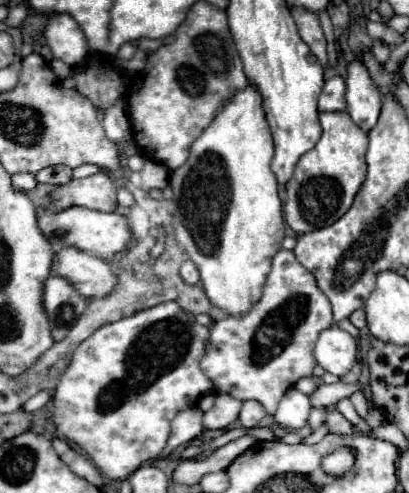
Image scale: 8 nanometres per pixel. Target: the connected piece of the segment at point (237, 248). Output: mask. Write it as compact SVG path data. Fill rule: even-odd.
M253 83L237 91L223 109L215 115L209 127L191 145L189 159L169 175L173 189L175 211L175 237L187 251L189 259L201 273L201 283L211 303L229 315L243 315L261 297L263 283L271 269L273 255L281 249L285 235L281 201L277 195L277 179L271 171L273 139L265 111L261 105L261 93Z

